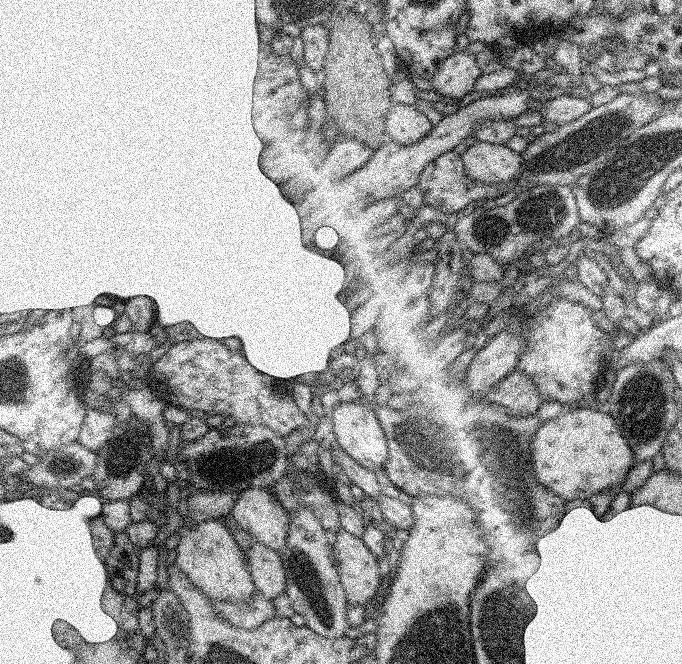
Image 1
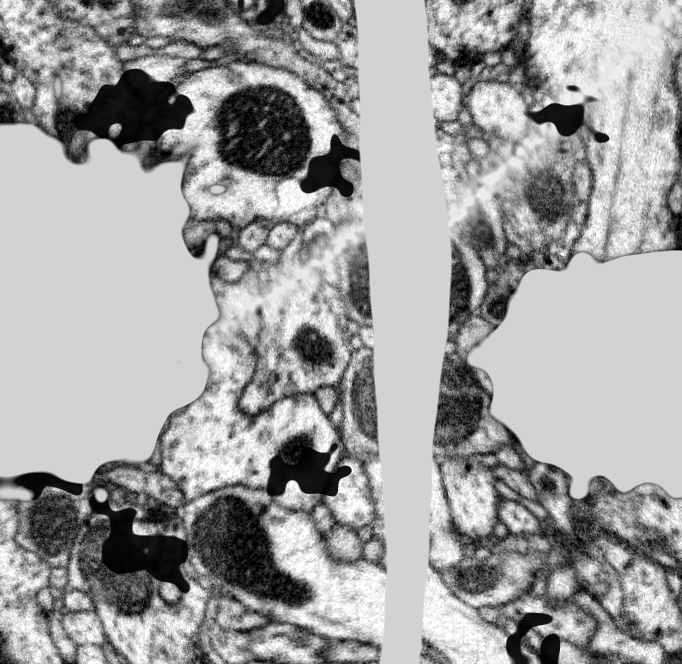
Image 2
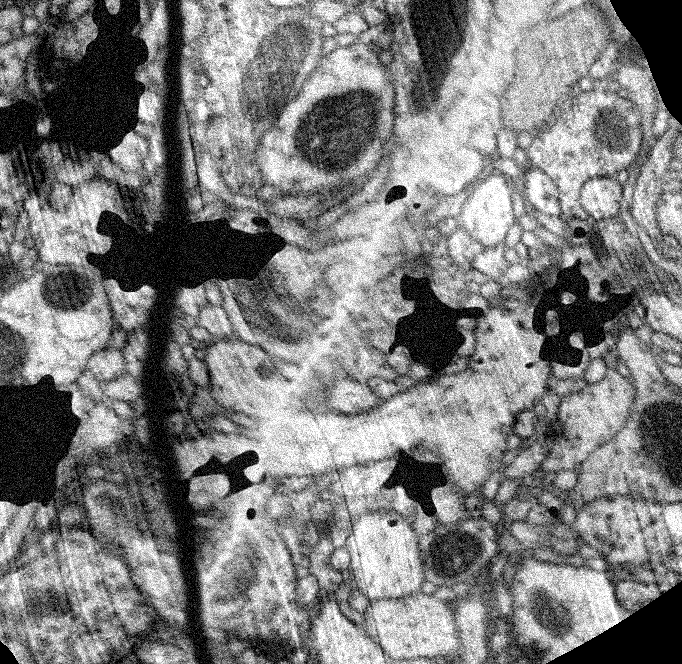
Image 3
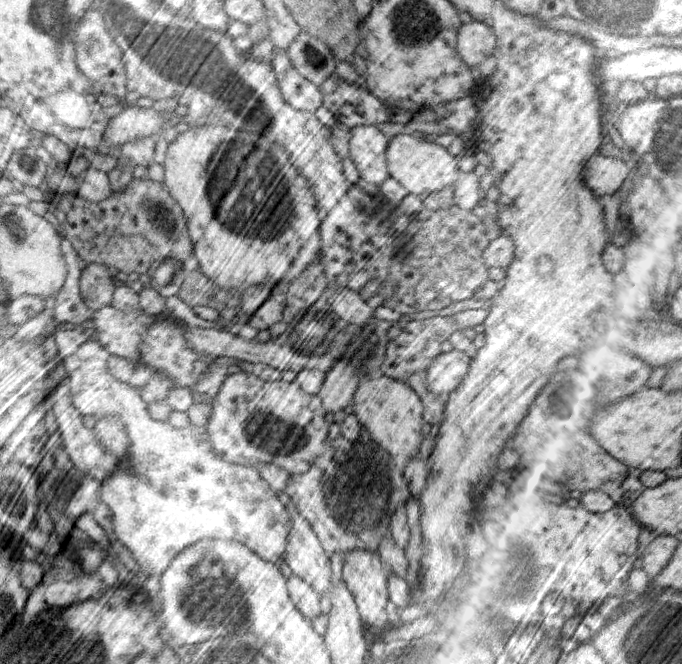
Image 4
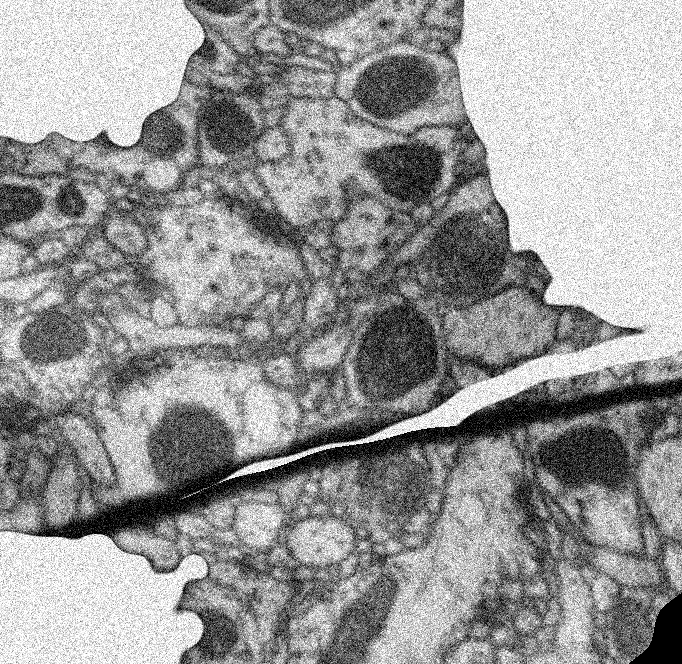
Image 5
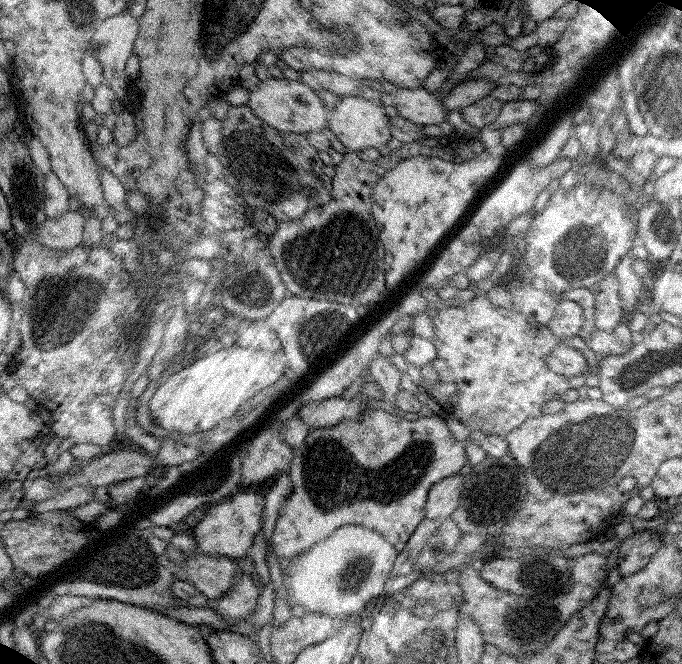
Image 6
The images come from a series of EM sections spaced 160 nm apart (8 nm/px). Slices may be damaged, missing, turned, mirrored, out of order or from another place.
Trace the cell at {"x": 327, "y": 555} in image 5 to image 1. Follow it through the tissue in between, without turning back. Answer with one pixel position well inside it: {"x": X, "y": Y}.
{"x": 406, "y": 126}

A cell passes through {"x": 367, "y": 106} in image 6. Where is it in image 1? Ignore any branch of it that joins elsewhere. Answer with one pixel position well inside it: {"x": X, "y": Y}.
{"x": 344, "y": 159}

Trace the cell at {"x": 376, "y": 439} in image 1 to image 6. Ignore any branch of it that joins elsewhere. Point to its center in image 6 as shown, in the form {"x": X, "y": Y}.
{"x": 202, "y": 394}

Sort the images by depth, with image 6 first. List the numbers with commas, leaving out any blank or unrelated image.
6, 5, 2, 4, 3, 1

